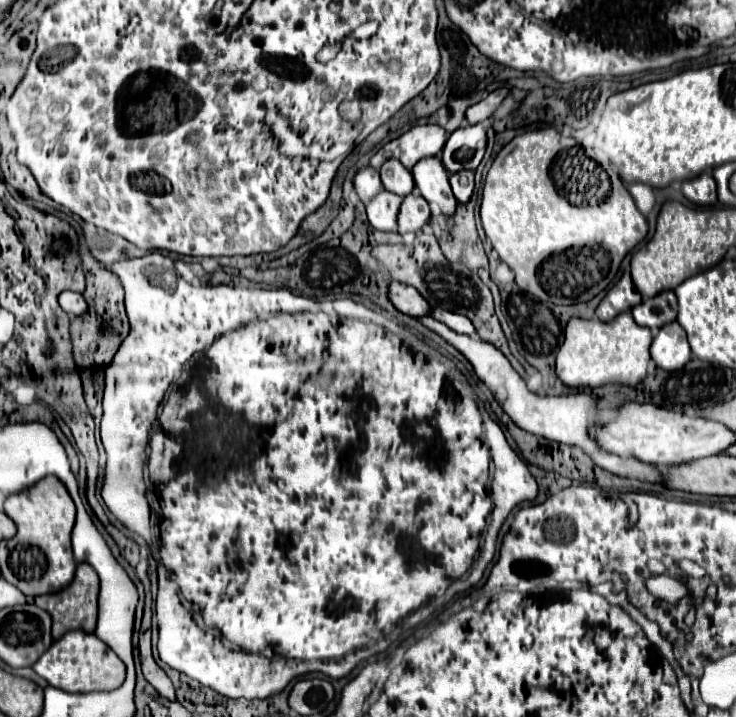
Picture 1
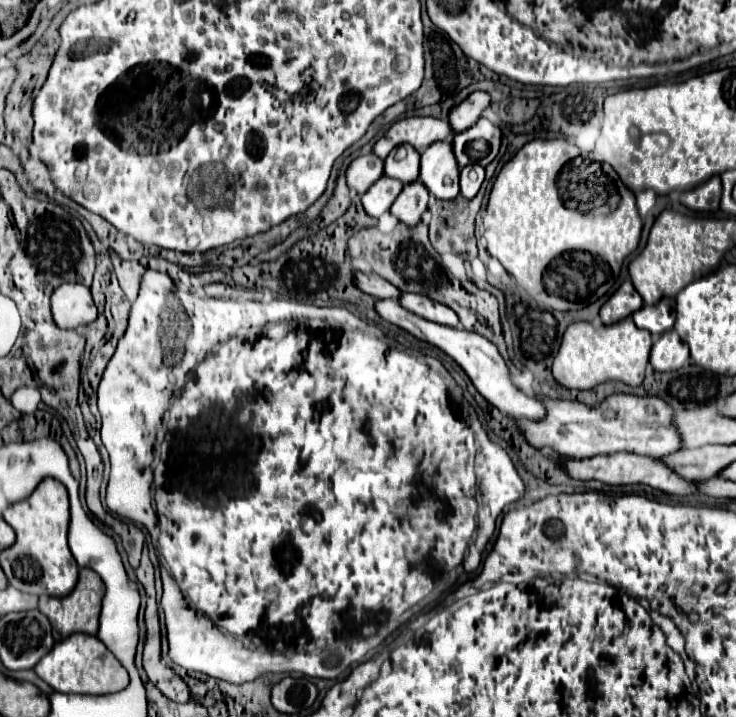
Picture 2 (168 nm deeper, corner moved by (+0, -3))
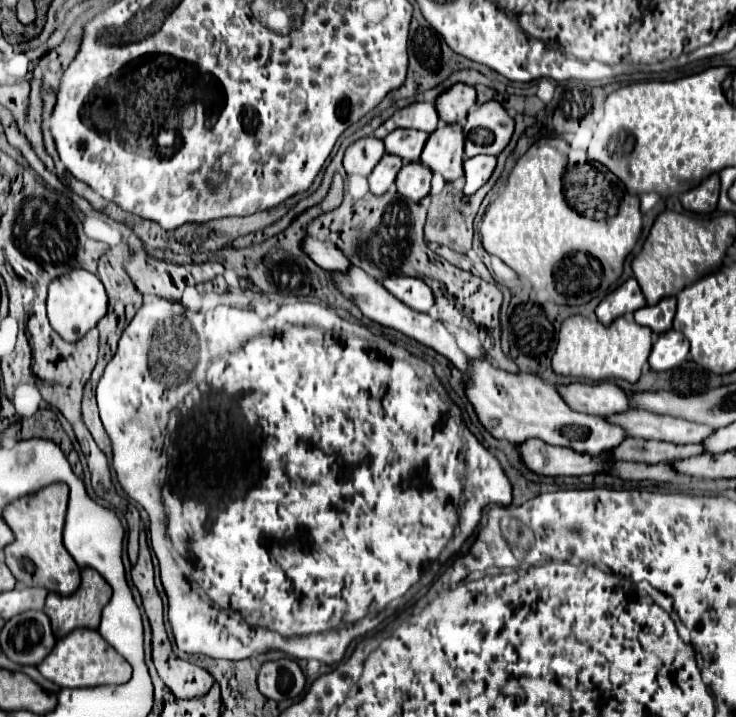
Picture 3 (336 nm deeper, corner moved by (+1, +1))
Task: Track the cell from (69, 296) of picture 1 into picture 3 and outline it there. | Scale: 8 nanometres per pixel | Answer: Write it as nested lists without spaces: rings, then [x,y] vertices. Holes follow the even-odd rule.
[[[73,270],[49,284],[47,314],[53,330],[67,342],[79,340],[87,330],[91,330],[107,312],[107,296],[103,284],[95,274],[85,270]]]

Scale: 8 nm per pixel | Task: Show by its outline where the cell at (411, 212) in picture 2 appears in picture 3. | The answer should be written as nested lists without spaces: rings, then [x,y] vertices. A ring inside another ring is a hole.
[[[405,164],[397,174],[397,192],[413,202],[429,196],[431,172],[423,164]]]

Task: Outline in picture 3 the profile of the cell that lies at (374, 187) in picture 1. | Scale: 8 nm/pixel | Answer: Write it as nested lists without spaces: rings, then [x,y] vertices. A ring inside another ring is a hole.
[[[369,136],[369,138],[357,140],[355,144],[351,144],[347,148],[345,158],[343,158],[343,166],[345,166],[347,174],[369,176],[383,156],[385,156],[383,140],[377,140],[375,136]]]

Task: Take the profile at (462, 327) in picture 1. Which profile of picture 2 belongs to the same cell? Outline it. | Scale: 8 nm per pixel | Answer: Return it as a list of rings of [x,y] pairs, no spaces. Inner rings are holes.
[[[402,292],[398,302],[406,310],[410,310],[410,312],[414,312],[414,314],[426,318],[426,320],[432,320],[432,322],[438,322],[438,324],[446,324],[446,326],[452,326],[452,328],[458,326],[458,316],[454,312],[450,312],[450,308],[430,300],[428,296],[418,296],[418,294],[410,294],[410,292]]]

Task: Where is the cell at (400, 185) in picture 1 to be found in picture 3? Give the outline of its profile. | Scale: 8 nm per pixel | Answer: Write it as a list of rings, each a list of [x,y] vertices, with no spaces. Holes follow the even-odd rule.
[[[403,128],[403,130],[395,130],[393,134],[389,134],[383,142],[389,154],[399,156],[405,164],[411,164],[411,162],[419,162],[425,140],[427,140],[425,132]]]

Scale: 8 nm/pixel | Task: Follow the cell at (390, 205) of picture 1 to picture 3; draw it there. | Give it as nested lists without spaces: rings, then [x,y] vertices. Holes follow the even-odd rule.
[[[383,156],[381,164],[377,164],[377,168],[371,172],[369,176],[369,190],[375,194],[375,196],[381,196],[389,190],[389,186],[395,182],[399,170],[401,170],[403,162],[401,158],[397,156]]]

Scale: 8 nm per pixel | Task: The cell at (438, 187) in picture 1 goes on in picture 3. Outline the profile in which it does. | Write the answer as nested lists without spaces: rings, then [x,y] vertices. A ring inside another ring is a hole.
[[[459,124],[441,126],[427,138],[421,162],[445,178],[455,182],[463,178],[463,128]]]

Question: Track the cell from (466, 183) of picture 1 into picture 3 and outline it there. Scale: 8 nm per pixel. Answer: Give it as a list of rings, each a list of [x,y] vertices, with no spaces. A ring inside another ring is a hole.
[[[475,156],[475,158],[469,158],[463,162],[463,168],[465,168],[465,188],[463,192],[467,196],[475,194],[487,180],[489,176],[493,174],[493,168],[495,168],[495,158],[493,156]]]

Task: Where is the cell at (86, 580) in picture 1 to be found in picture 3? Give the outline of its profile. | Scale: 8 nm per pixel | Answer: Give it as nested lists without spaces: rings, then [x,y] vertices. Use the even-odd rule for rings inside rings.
[[[83,568],[81,570],[81,584],[73,594],[61,596],[61,594],[49,592],[47,600],[45,600],[45,614],[51,620],[55,638],[63,638],[65,634],[69,634],[75,628],[91,628],[91,630],[95,630],[99,626],[99,620],[101,620],[101,610],[109,602],[109,598],[111,598],[109,584],[93,568]]]

